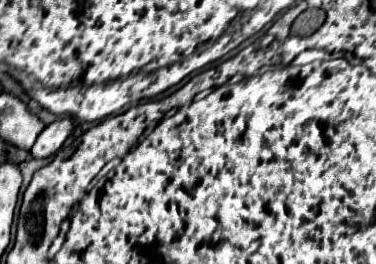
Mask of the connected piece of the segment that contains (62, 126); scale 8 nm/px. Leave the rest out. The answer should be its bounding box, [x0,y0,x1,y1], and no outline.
[31,118,73,158]

